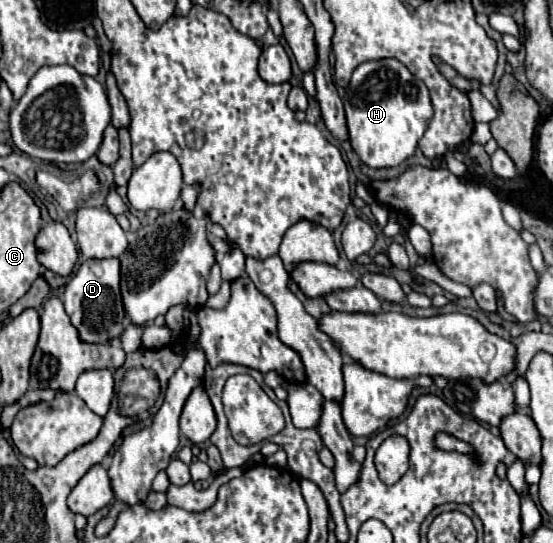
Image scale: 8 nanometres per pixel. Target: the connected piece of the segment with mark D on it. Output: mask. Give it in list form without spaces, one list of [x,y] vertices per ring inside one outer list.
[[[108,257],[102,261],[82,261],[78,271],[66,285],[64,307],[72,325],[78,329],[80,339],[88,343],[108,343],[110,339],[120,337],[124,329],[124,307],[120,299],[120,261]]]

